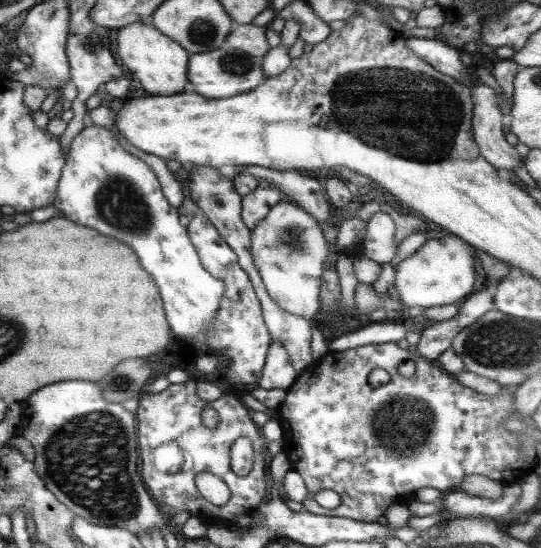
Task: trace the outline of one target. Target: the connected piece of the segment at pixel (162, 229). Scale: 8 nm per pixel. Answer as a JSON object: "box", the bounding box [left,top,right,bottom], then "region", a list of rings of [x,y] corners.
{"box":[53,123,224,353],"region":[[[87,123],[86,127],[73,138],[69,152],[61,169],[61,176],[57,185],[53,207],[62,213],[68,221],[74,221],[82,227],[90,227],[100,235],[108,235],[124,245],[128,245],[134,255],[138,257],[140,267],[150,273],[154,279],[158,293],[162,297],[166,321],[170,326],[172,339],[186,339],[188,353],[202,353],[204,341],[209,332],[209,323],[212,321],[218,298],[224,289],[219,279],[212,277],[200,265],[195,247],[191,244],[186,228],[178,222],[178,213],[168,205],[155,173],[135,155],[128,153],[111,131]]]}

